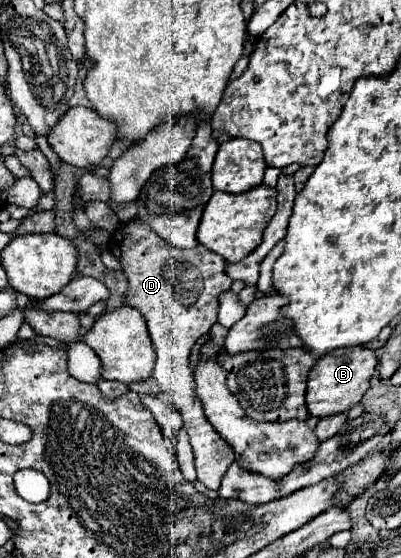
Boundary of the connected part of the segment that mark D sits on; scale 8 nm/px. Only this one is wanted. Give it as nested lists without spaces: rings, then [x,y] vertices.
[[[132,219],[128,223],[122,223],[110,237],[110,243],[108,243],[108,249],[112,255],[116,255],[116,259],[120,261],[122,265],[122,271],[126,273],[128,277],[128,291],[126,291],[126,299],[128,299],[128,305],[132,305],[134,309],[138,309],[144,319],[146,319],[146,325],[148,325],[148,333],[152,337],[152,345],[154,345],[154,351],[156,351],[156,367],[154,367],[154,373],[152,377],[160,383],[162,387],[162,393],[166,397],[168,403],[176,405],[180,415],[182,415],[182,421],[184,421],[184,427],[188,431],[188,437],[190,437],[190,445],[194,449],[194,461],[196,461],[196,471],[198,471],[198,481],[202,485],[206,485],[208,489],[212,491],[218,491],[220,487],[220,481],[222,481],[222,475],[226,473],[226,467],[232,465],[234,461],[234,449],[218,435],[218,431],[214,431],[214,427],[210,425],[210,421],[206,419],[204,411],[202,411],[202,403],[198,401],[198,395],[194,393],[194,379],[192,379],[192,371],[190,371],[190,351],[194,347],[194,343],[198,341],[200,335],[208,333],[210,327],[216,323],[216,315],[218,315],[218,303],[220,303],[220,295],[230,291],[230,277],[226,275],[226,261],[214,253],[214,251],[208,251],[206,247],[196,247],[196,249],[176,249],[176,247],[168,247],[168,243],[162,243],[162,239],[146,225],[146,223],[140,223],[138,219]]]

